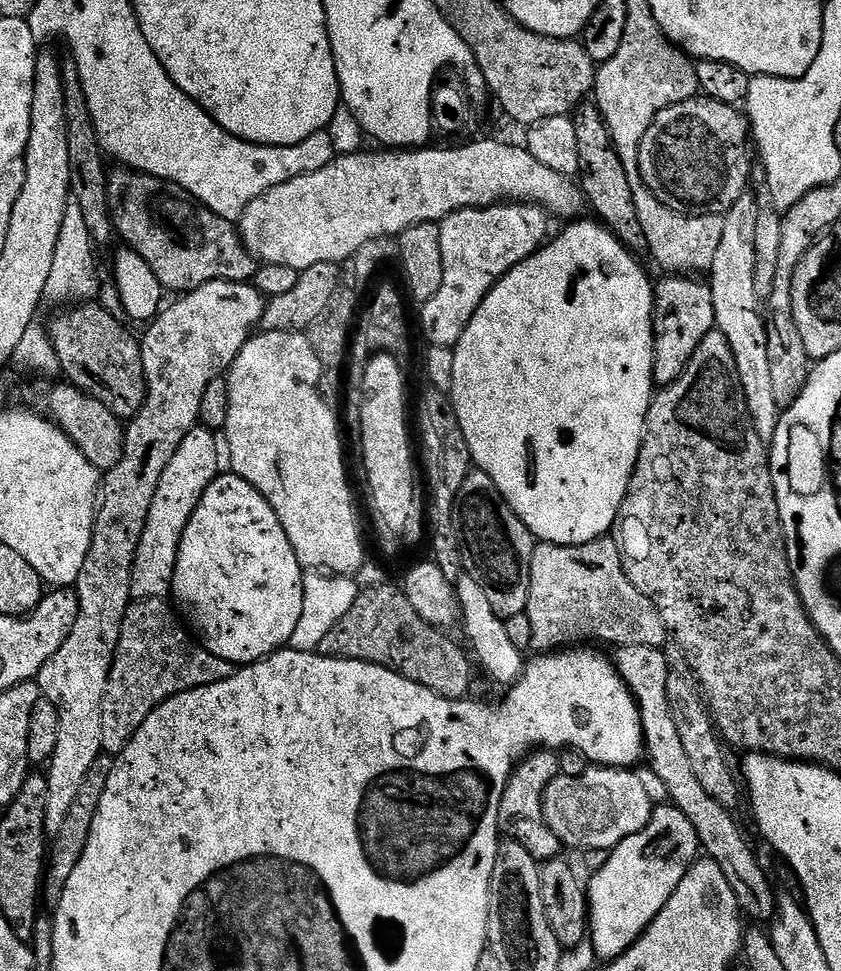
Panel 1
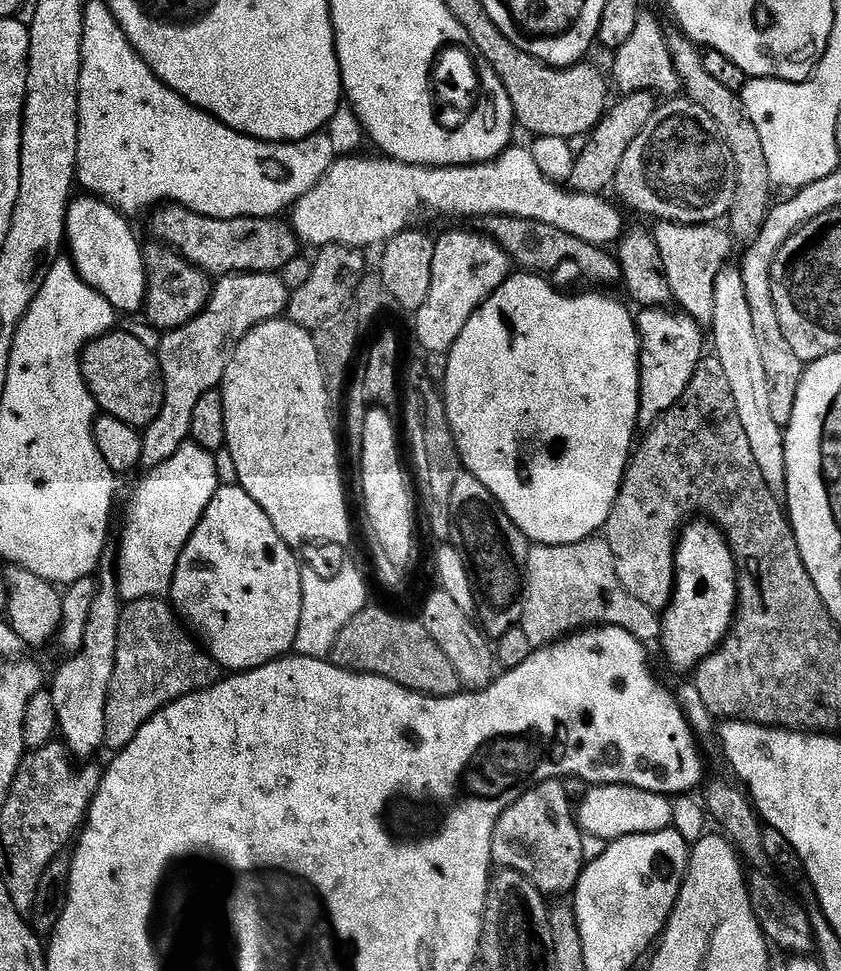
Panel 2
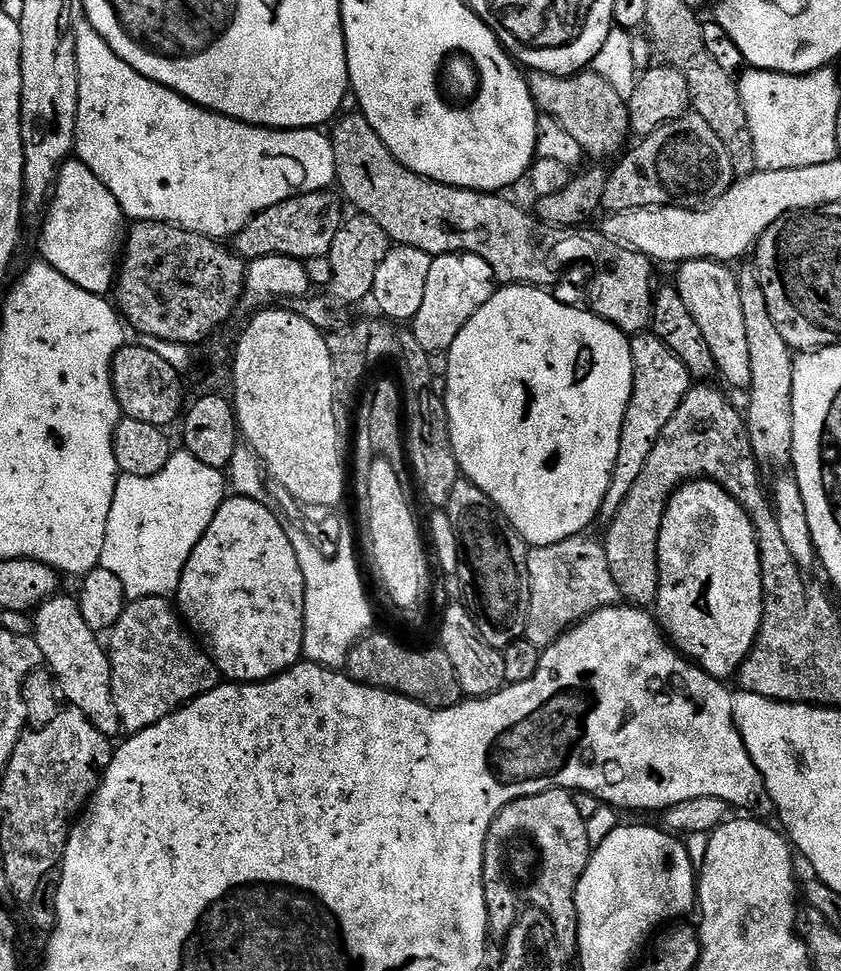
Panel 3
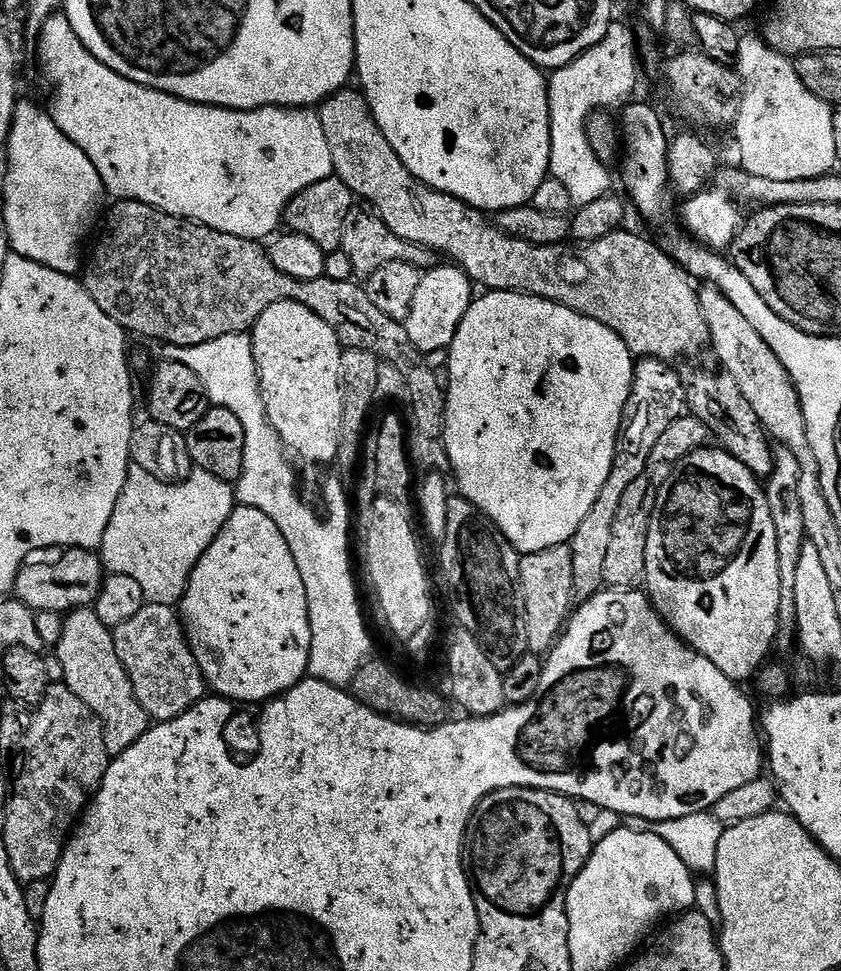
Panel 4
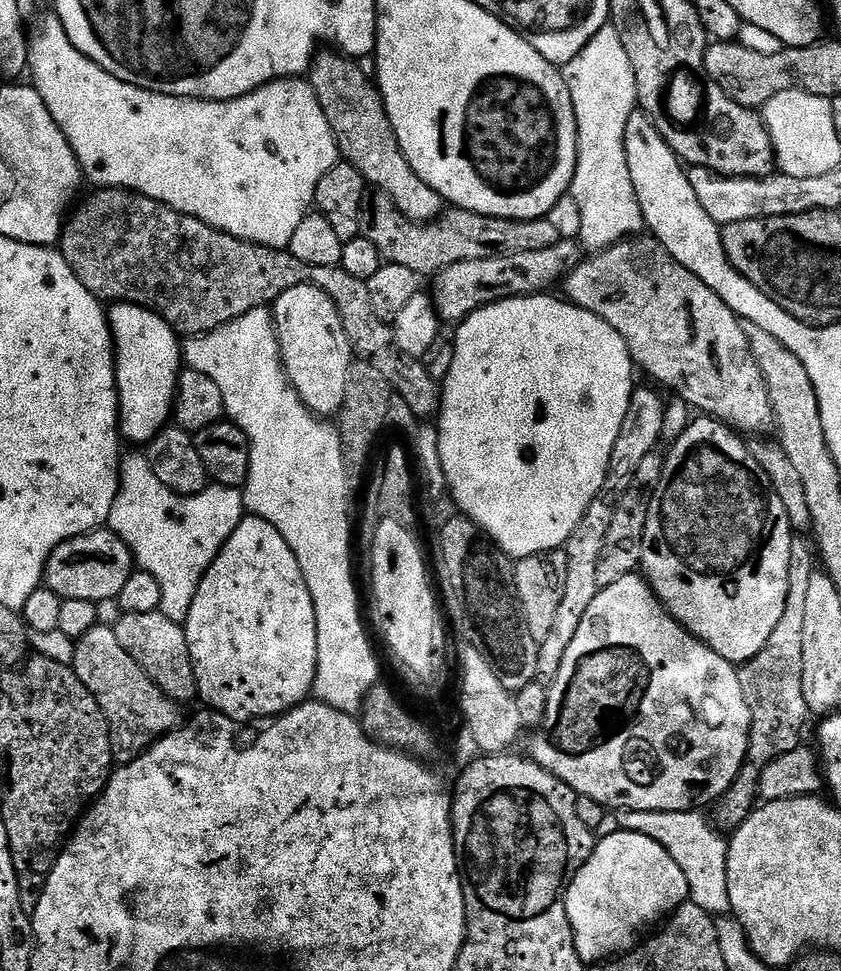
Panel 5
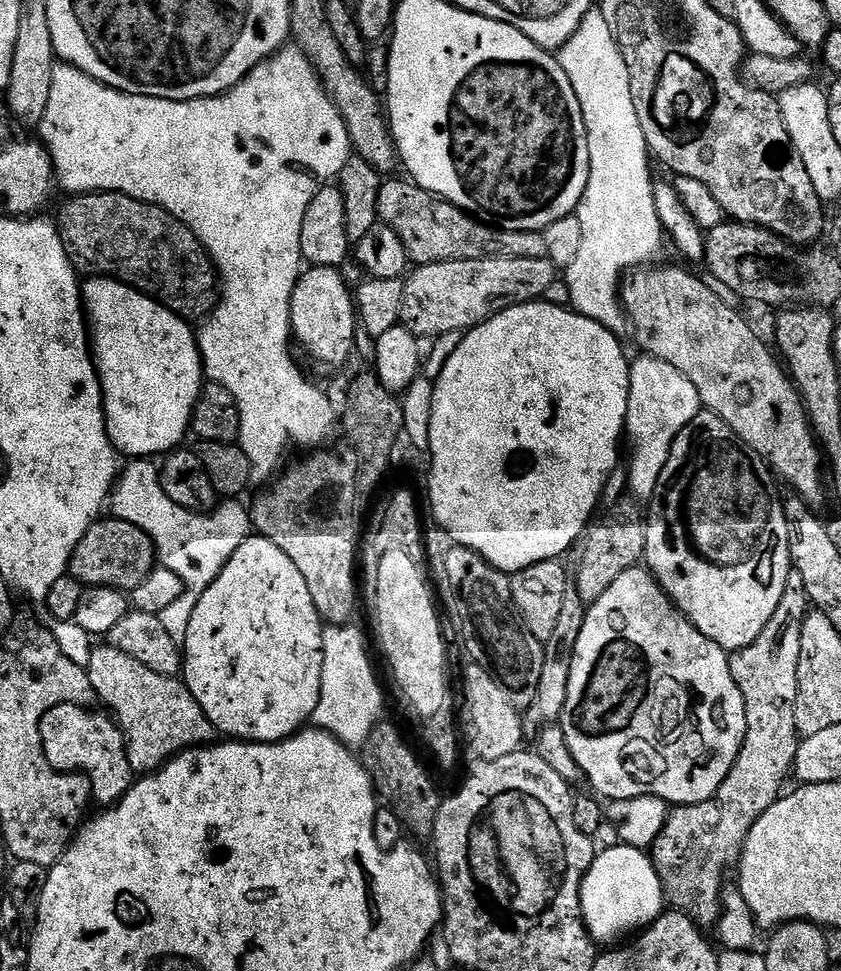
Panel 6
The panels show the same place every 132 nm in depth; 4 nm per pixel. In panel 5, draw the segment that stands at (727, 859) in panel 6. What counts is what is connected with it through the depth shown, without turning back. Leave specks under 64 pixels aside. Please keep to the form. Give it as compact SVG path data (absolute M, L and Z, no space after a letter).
M804 538L793 539L788 597L782 618L778 618L778 626L774 626L774 634L770 634L770 642L766 642L764 649L753 660L746 661L738 668L738 682L742 682L746 706L750 706L752 733L748 736L747 763L737 774L732 789L714 805L714 824L720 830L739 828L741 822L753 812L758 804L761 766L778 758L783 752L801 747L800 731L804 723L810 720L808 707L802 698L802 634L806 618L806 590L810 590L810 578L814 571L814 552L810 544L809 548Z

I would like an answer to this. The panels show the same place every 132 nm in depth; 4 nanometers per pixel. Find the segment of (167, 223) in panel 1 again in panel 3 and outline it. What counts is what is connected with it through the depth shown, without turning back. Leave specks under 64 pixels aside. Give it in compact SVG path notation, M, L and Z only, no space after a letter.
M335 191L307 192L278 206L262 210L234 237L234 251L241 260L257 260L267 256L289 256L295 260L309 260L327 256L340 225L346 219L345 205Z

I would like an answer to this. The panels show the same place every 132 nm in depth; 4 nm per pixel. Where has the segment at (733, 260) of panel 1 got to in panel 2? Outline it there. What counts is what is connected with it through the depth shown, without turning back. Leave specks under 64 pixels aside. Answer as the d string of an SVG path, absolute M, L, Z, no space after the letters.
M728 266L720 273L714 288L714 318L710 332L716 335L715 359L722 362L726 378L730 381L730 390L734 393L734 402L738 405L738 418L742 421L742 430L750 441L750 450L754 453L754 462L762 470L762 478L777 498L788 491L786 482L786 446L784 428L774 422L770 407L770 382L766 379L766 366L762 363L762 350L758 347L758 334L754 334L753 315L750 314L750 302L746 298L746 285L742 282L739 267Z

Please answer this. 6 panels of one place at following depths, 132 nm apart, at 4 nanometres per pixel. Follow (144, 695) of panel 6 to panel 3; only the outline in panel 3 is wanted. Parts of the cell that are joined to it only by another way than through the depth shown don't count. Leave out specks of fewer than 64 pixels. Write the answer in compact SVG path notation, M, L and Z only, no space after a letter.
M57 594L45 600L34 612L34 638L47 671L56 678L58 691L71 707L82 710L86 718L103 736L116 738L122 729L118 706L114 706L112 693L112 667L108 649L101 637L82 618L79 599L75 595Z

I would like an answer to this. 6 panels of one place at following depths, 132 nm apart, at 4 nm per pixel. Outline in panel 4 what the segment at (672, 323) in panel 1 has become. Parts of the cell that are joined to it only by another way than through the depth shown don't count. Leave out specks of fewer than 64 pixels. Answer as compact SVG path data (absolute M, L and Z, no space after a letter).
M640 358L635 361L632 374L630 398L624 407L624 422L620 425L620 437L616 439L616 453L610 470L610 478L606 478L606 486L602 486L602 494L598 494L598 502L590 506L590 514L582 518L578 530L574 530L570 547L574 558L574 590L573 597L583 602L595 596L605 587L602 565L606 562L606 553L610 547L610 538L614 535L614 517L618 515L618 506L622 502L622 494L636 479L642 470L646 470L646 462L650 462L650 450L662 438L663 432L686 412L686 394L680 381L679 371L666 360Z

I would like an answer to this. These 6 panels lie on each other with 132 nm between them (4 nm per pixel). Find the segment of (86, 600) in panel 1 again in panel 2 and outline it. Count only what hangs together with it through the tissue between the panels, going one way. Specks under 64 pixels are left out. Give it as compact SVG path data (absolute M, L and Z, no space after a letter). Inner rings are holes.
M237 272L235 276L222 276L215 281L212 289L212 297L208 304L186 326L175 328L163 333L159 338L160 369L164 379L164 401L162 402L162 414L150 422L148 428L143 429L141 465L145 469L157 468L166 458L170 458L184 444L189 443L192 431L190 421L194 419L194 406L198 406L202 394L217 391L223 385L226 366L234 354L234 350L262 322L281 319L287 313L290 293L284 284L284 279L275 272ZM101 567L94 606L90 606L90 618L86 621L86 638L79 650L67 657L68 661L57 670L56 677L50 680L50 691L58 714L58 732L73 757L92 758L99 748L105 747L106 702L110 678L114 674L114 658L118 654L121 611L115 571L111 567Z

